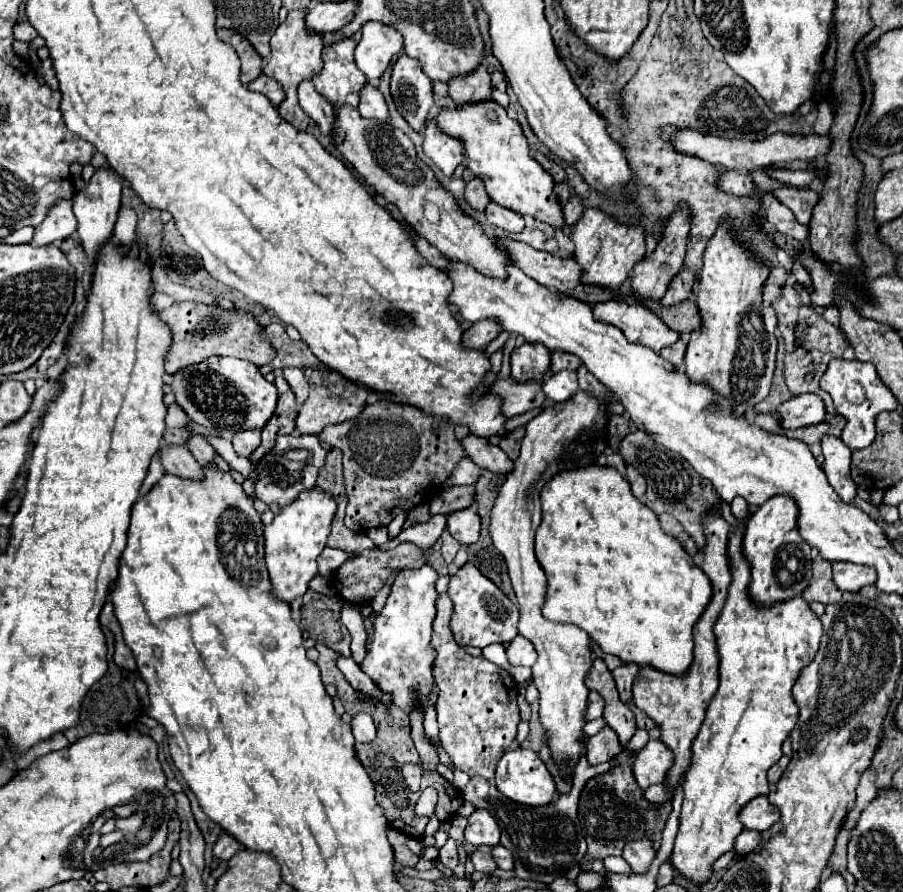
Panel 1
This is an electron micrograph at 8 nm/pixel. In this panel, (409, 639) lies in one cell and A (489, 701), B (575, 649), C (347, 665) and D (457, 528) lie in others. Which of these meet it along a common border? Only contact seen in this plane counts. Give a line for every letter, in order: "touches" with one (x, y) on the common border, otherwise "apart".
A: touches (430, 640)
B: apart
C: touches (376, 683)
D: apart

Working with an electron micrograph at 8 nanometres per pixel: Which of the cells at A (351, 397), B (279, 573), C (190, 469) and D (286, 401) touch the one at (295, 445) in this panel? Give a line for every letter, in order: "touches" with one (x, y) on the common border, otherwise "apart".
A: touches (305, 433)
B: touches (297, 495)
C: apart
D: touches (274, 445)

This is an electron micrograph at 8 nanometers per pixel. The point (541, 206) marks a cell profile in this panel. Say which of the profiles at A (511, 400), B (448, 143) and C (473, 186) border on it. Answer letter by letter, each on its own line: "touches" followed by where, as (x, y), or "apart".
A: apart
B: touches (451, 135)
C: touches (484, 186)

